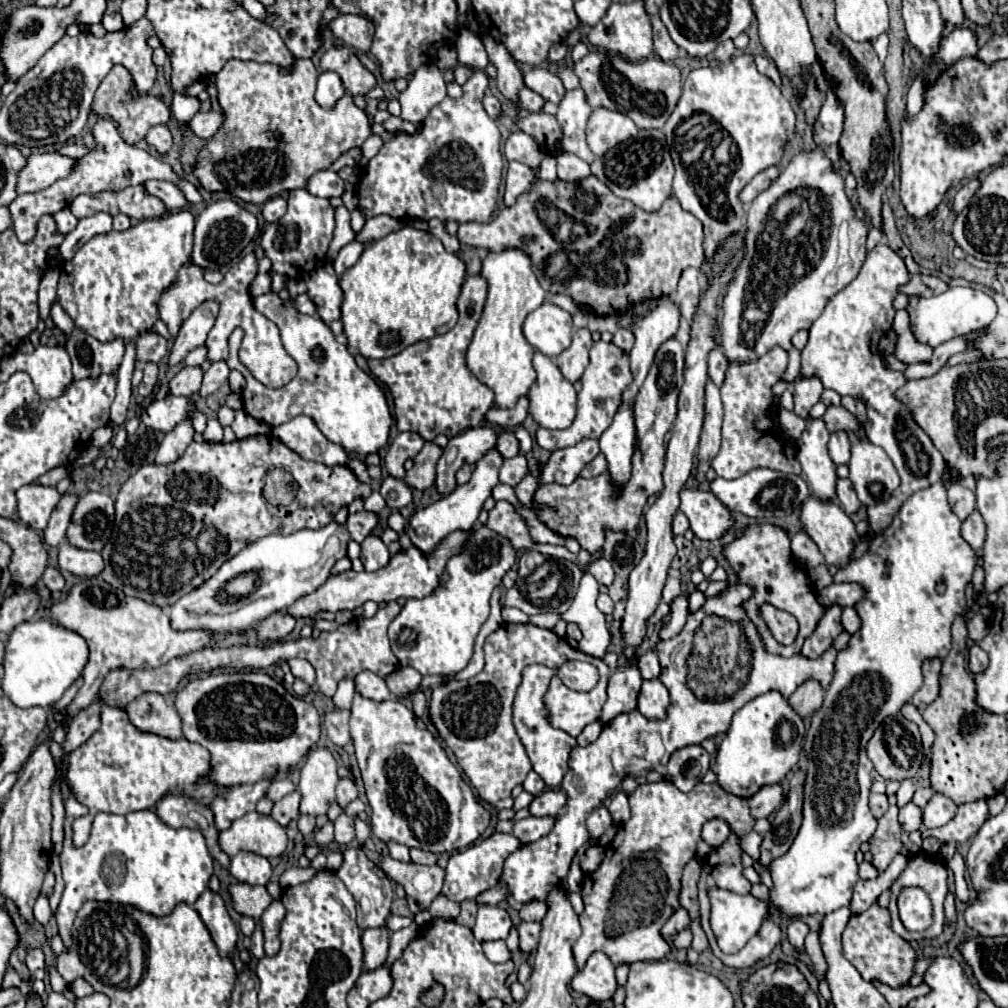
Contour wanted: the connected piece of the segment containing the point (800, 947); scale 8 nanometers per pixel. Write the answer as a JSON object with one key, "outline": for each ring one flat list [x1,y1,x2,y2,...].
{"outline":[[794,919,788,925,788,941,792,943,792,947,796,951,804,951,804,939,806,939,808,931,810,931,810,927,804,921,800,921,800,919]]}

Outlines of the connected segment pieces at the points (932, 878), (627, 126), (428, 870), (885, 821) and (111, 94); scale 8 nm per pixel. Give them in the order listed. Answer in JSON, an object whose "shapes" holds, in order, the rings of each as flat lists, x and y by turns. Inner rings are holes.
{"shapes":[[[918,853,918,855,914,855,914,857,910,857,906,869,902,871,902,875,896,879,896,883,894,883,890,889,892,889,892,899,890,899,888,909,890,909,890,915,892,915,892,929,894,929,900,937,904,937,906,941,922,941,922,939,938,937,938,935,942,933,942,927,944,927,944,907,942,907,942,905,944,905,944,897,946,897,946,893,948,893,948,873,946,873,946,865,944,865,938,857,930,857,930,855,926,855,926,853],[902,887,920,887,920,889,926,891,926,895,930,897,930,901,932,901,932,925,930,925,928,929,924,929,924,931,920,931,920,933,912,933,912,931,908,931,908,929,902,925,902,921,900,921,900,917,898,917,898,907,896,907,896,899,898,899,900,891,902,891]],[[604,107,594,109,588,121,588,147,594,155,602,157,608,149,616,147,624,139,638,133,638,127,632,123,630,117,618,111,608,111]],[[382,855,380,867,390,879,406,889,406,901,413,915,430,907,445,877,445,870,438,865,424,867,416,863,402,863,388,855]],[[892,805,880,819,878,829,872,835,870,853,872,853,872,865,882,873,890,865,890,861,900,853,902,841,900,841,900,823,898,823,898,807]],[[114,65,112,71,104,77,104,81,100,83,100,87,94,95,90,111,100,117,110,115,116,121,122,139,130,145,144,139,148,130,154,125,168,125,168,121,170,121,170,111,158,97,134,93,134,79,132,79,130,71,122,65]]]}

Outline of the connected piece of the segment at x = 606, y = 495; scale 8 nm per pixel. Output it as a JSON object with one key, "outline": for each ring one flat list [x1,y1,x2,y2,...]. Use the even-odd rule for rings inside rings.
{"outline":[[670,337,664,341,654,357,652,369,640,387,634,415,636,415,636,453,632,457,632,477,628,481,628,487,622,489,622,495,612,499,612,483,608,479,608,473,584,479,578,477,572,485,542,485,536,491,536,515,538,519,548,525,552,531,560,533,562,537,574,537,578,539,580,547,586,551,596,551,604,545,604,531,630,531,636,529,642,509,646,505,648,495,660,493,664,489,662,483,662,471,664,471,664,435,672,427,672,419,676,415,676,399,680,391,680,383,684,383,682,377,684,371,684,347,676,337]]}

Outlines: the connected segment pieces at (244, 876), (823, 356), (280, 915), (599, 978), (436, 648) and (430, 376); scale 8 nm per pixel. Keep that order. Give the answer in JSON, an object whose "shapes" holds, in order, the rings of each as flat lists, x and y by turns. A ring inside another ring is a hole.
{"shapes":[[[240,851,236,857,232,857,230,873,240,881,240,883,250,883,250,885,266,885,270,881,272,869,266,857]],[[878,243,872,251,866,253,866,261,858,277,838,295,832,297,824,313,810,327,810,337,802,349,800,377,818,377,824,389,834,389,838,395,852,395,866,405,866,415,870,427,866,431,868,441,880,445,886,455,892,459,902,483,892,493,892,497,876,507,868,507,870,535,880,535,894,519,902,503,916,491,930,487,942,479,946,461,942,453,934,447,926,431,914,421,908,405,898,401,894,393,906,383,906,377,900,371,888,369,884,357,878,349,880,335,884,335,894,321,894,297,898,287,906,285,910,273,902,261,886,243]],[[272,901,270,907,264,911,264,915,260,917,260,923,264,927,264,949,266,949,266,955,272,957,278,953,280,949,280,939,278,939,278,929,280,929,280,921,284,919,286,911,284,911,284,905,282,901]],[[592,953,572,981,570,987,578,993,584,993,586,997,594,1001,606,1001,612,999,616,991,616,977,614,977,614,965,604,953]],[[476,525,466,549,452,557,442,573,440,587,424,599,408,599,388,627,392,653,400,665,410,665,422,675,452,675,462,671,470,657,474,639,490,615,490,593,514,565,516,551,508,539]],[[468,275,456,303,460,317,452,331,426,341,418,341,388,359,368,361,372,375,388,387,394,399,394,417,398,431,416,431,426,441,432,441,436,435,446,435,450,439,464,429,482,425,486,411,494,407,492,391,484,387,476,377,472,377,464,361,472,333,484,309,486,293,486,279,482,279,480,275]]]}

